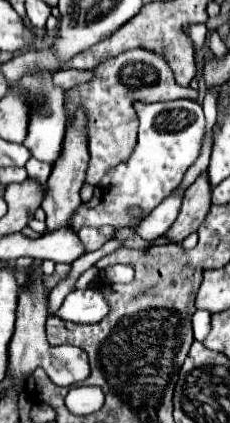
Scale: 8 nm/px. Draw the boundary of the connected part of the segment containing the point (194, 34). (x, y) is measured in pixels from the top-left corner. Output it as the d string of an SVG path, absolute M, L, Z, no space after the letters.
M191 24L191 28L187 28L185 34L193 42L193 50L199 52L207 40L208 28L206 24Z

